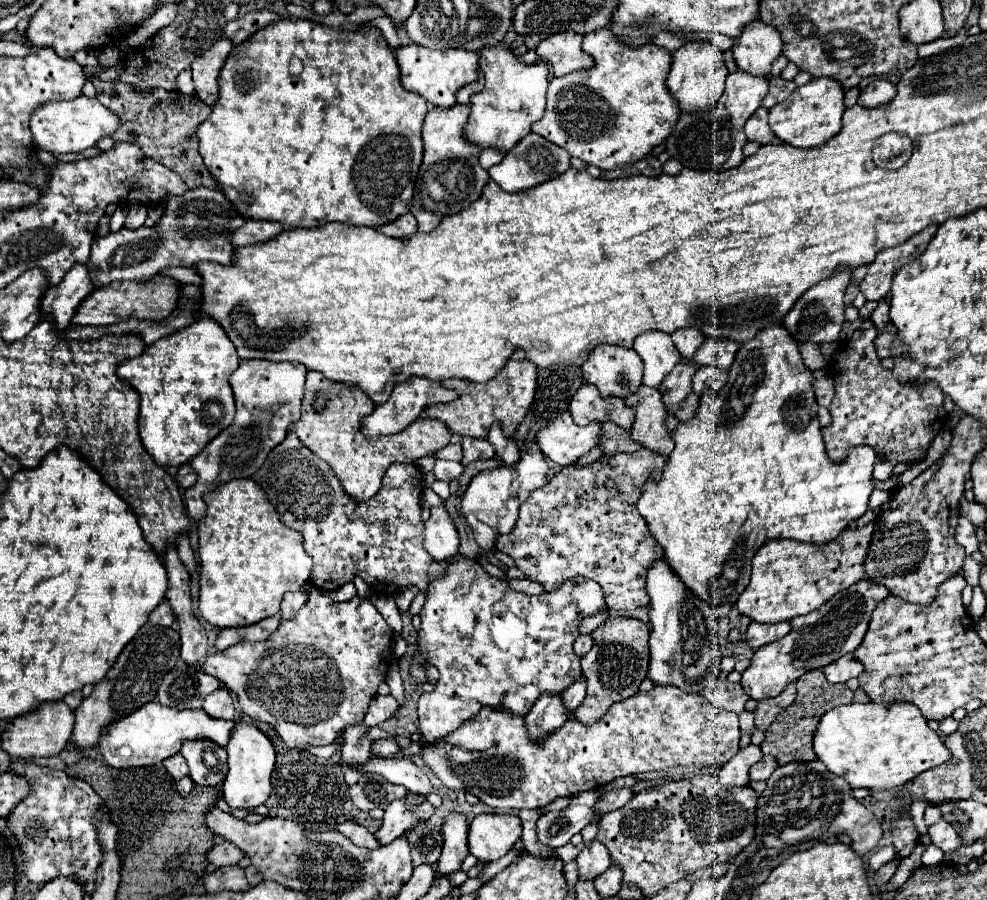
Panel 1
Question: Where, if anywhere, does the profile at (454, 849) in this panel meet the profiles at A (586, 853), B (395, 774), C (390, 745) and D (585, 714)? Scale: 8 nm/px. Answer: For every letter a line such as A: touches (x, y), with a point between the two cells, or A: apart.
A: apart
B: apart
C: apart
D: apart

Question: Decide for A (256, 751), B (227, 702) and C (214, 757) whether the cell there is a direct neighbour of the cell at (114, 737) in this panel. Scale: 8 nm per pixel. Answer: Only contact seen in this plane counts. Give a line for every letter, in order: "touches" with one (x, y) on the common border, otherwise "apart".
A: touches (231, 735)
B: touches (216, 716)
C: touches (202, 739)

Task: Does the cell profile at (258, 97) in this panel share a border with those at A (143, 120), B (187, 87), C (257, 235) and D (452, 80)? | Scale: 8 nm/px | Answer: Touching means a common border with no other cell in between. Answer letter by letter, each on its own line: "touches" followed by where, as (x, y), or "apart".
A: touches (200, 153)
B: apart
C: touches (267, 220)
D: touches (402, 86)

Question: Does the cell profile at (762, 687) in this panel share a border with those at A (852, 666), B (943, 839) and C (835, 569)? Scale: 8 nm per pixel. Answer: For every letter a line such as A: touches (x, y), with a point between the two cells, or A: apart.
A: touches (838, 658)
B: apart
C: touches (828, 600)

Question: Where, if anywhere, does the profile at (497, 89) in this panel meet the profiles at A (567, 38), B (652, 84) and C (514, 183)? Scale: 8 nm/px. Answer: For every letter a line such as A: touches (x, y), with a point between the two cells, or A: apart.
A: touches (543, 63)
B: touches (545, 107)
C: touches (518, 142)

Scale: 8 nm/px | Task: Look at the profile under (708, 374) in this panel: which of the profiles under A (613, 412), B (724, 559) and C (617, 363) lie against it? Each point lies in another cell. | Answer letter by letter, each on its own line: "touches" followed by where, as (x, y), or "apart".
A: apart
B: touches (723, 385)
C: apart

